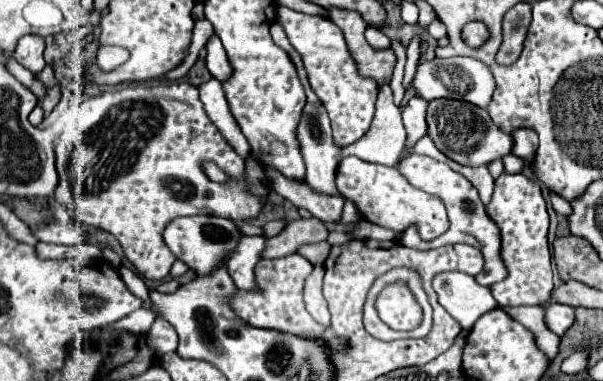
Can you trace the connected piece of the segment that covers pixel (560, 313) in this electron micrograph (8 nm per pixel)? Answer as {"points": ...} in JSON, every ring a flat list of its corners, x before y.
{"points":[[551,301,545,307,545,321,547,321,547,327,561,337,575,323,575,309,569,305,559,305]]}

